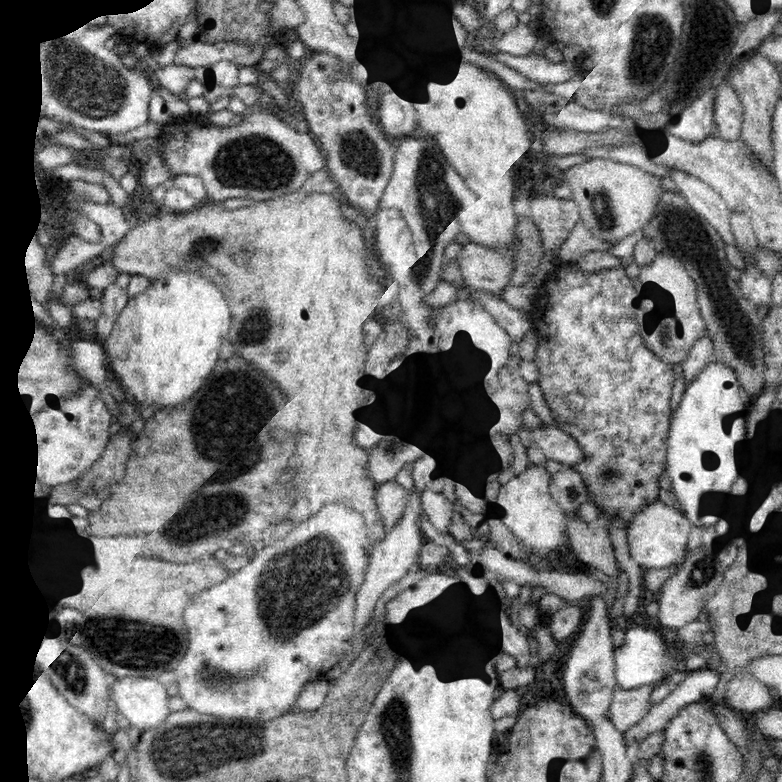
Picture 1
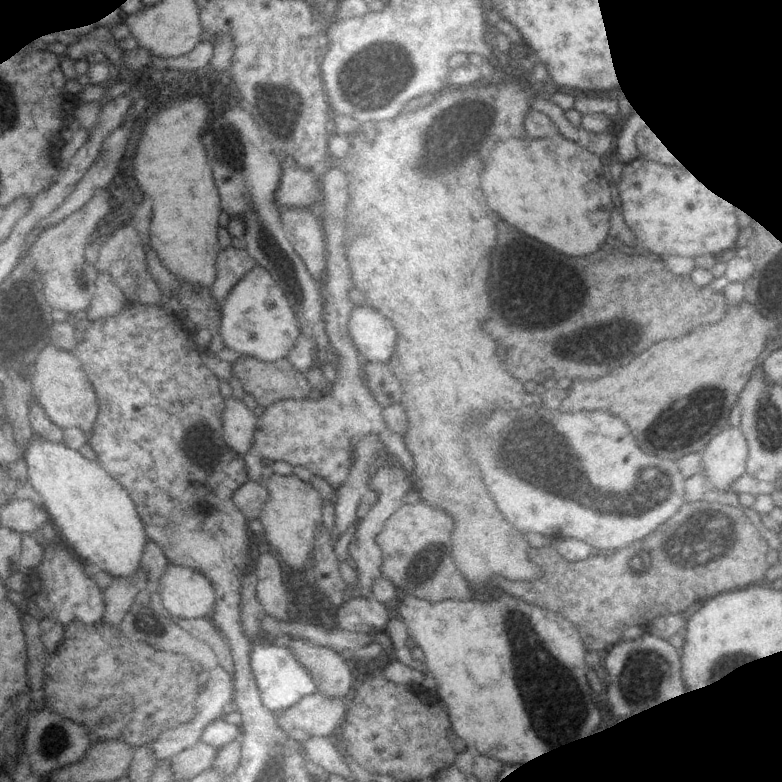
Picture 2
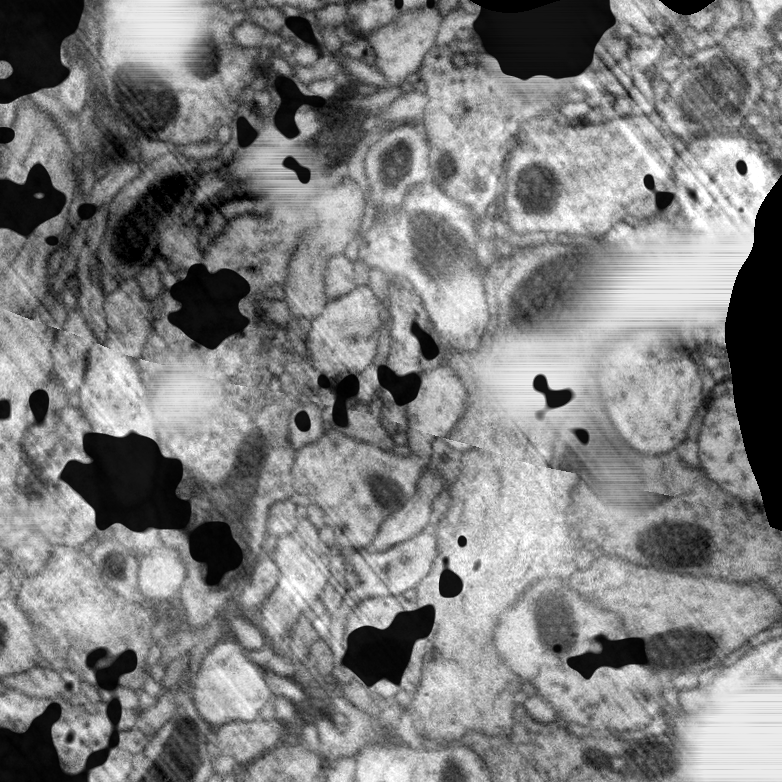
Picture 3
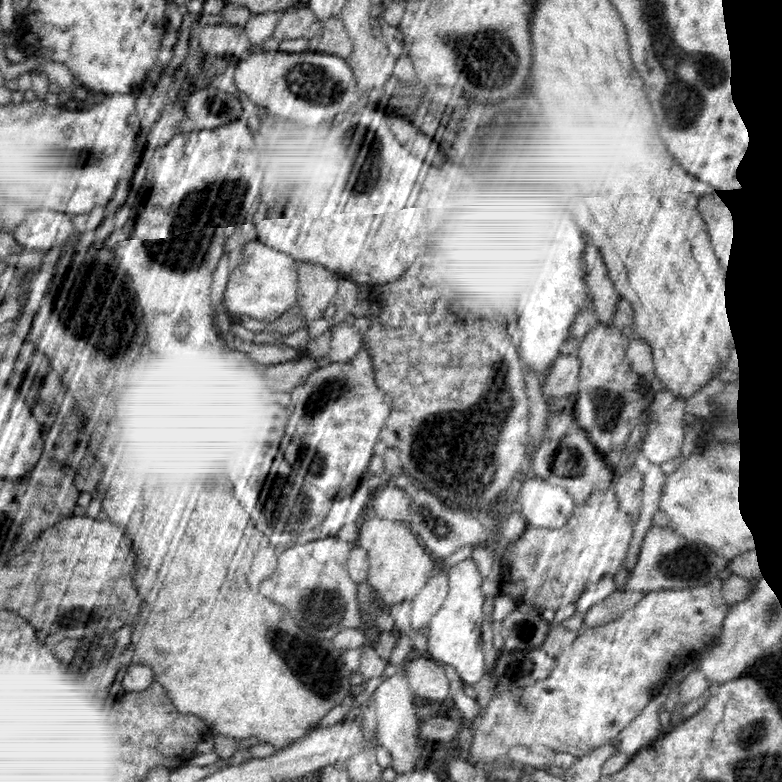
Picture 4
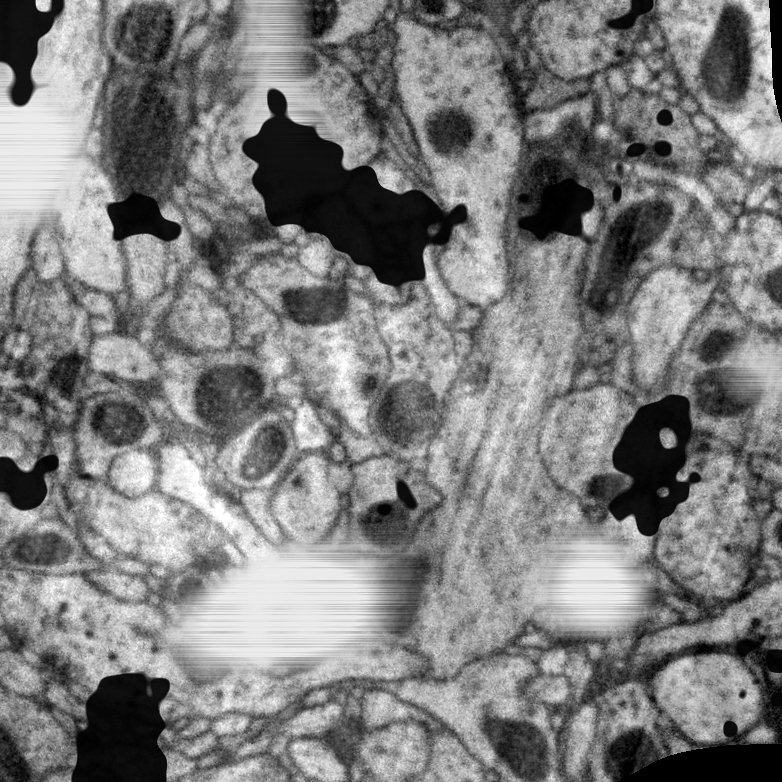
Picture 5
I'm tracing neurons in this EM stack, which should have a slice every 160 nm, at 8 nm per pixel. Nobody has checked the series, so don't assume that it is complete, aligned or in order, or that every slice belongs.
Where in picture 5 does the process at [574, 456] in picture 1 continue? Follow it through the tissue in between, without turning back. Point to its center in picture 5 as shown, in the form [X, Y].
[317, 257]

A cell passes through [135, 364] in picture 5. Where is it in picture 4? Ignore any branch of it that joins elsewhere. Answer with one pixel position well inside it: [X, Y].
[563, 381]

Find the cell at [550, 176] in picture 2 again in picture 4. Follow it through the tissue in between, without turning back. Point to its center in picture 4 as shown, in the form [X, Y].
[2, 438]

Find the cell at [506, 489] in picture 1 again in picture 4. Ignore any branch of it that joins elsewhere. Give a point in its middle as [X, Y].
[398, 566]

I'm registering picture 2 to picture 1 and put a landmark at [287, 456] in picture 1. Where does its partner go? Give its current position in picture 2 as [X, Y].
[467, 327]

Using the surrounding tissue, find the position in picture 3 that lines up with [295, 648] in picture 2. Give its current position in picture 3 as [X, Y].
[242, 664]

